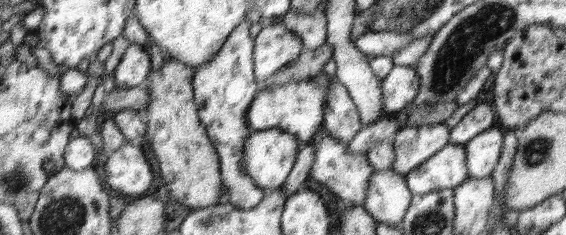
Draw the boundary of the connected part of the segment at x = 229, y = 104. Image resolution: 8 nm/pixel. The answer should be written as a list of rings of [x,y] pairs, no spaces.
[[[241,23],[214,59],[195,69],[193,78],[198,115],[222,159],[223,182],[229,192],[228,203],[243,210],[257,206],[267,191],[254,183],[244,162],[246,142],[251,133],[246,115],[259,88],[254,75],[253,54],[254,41],[250,30],[245,23]]]

